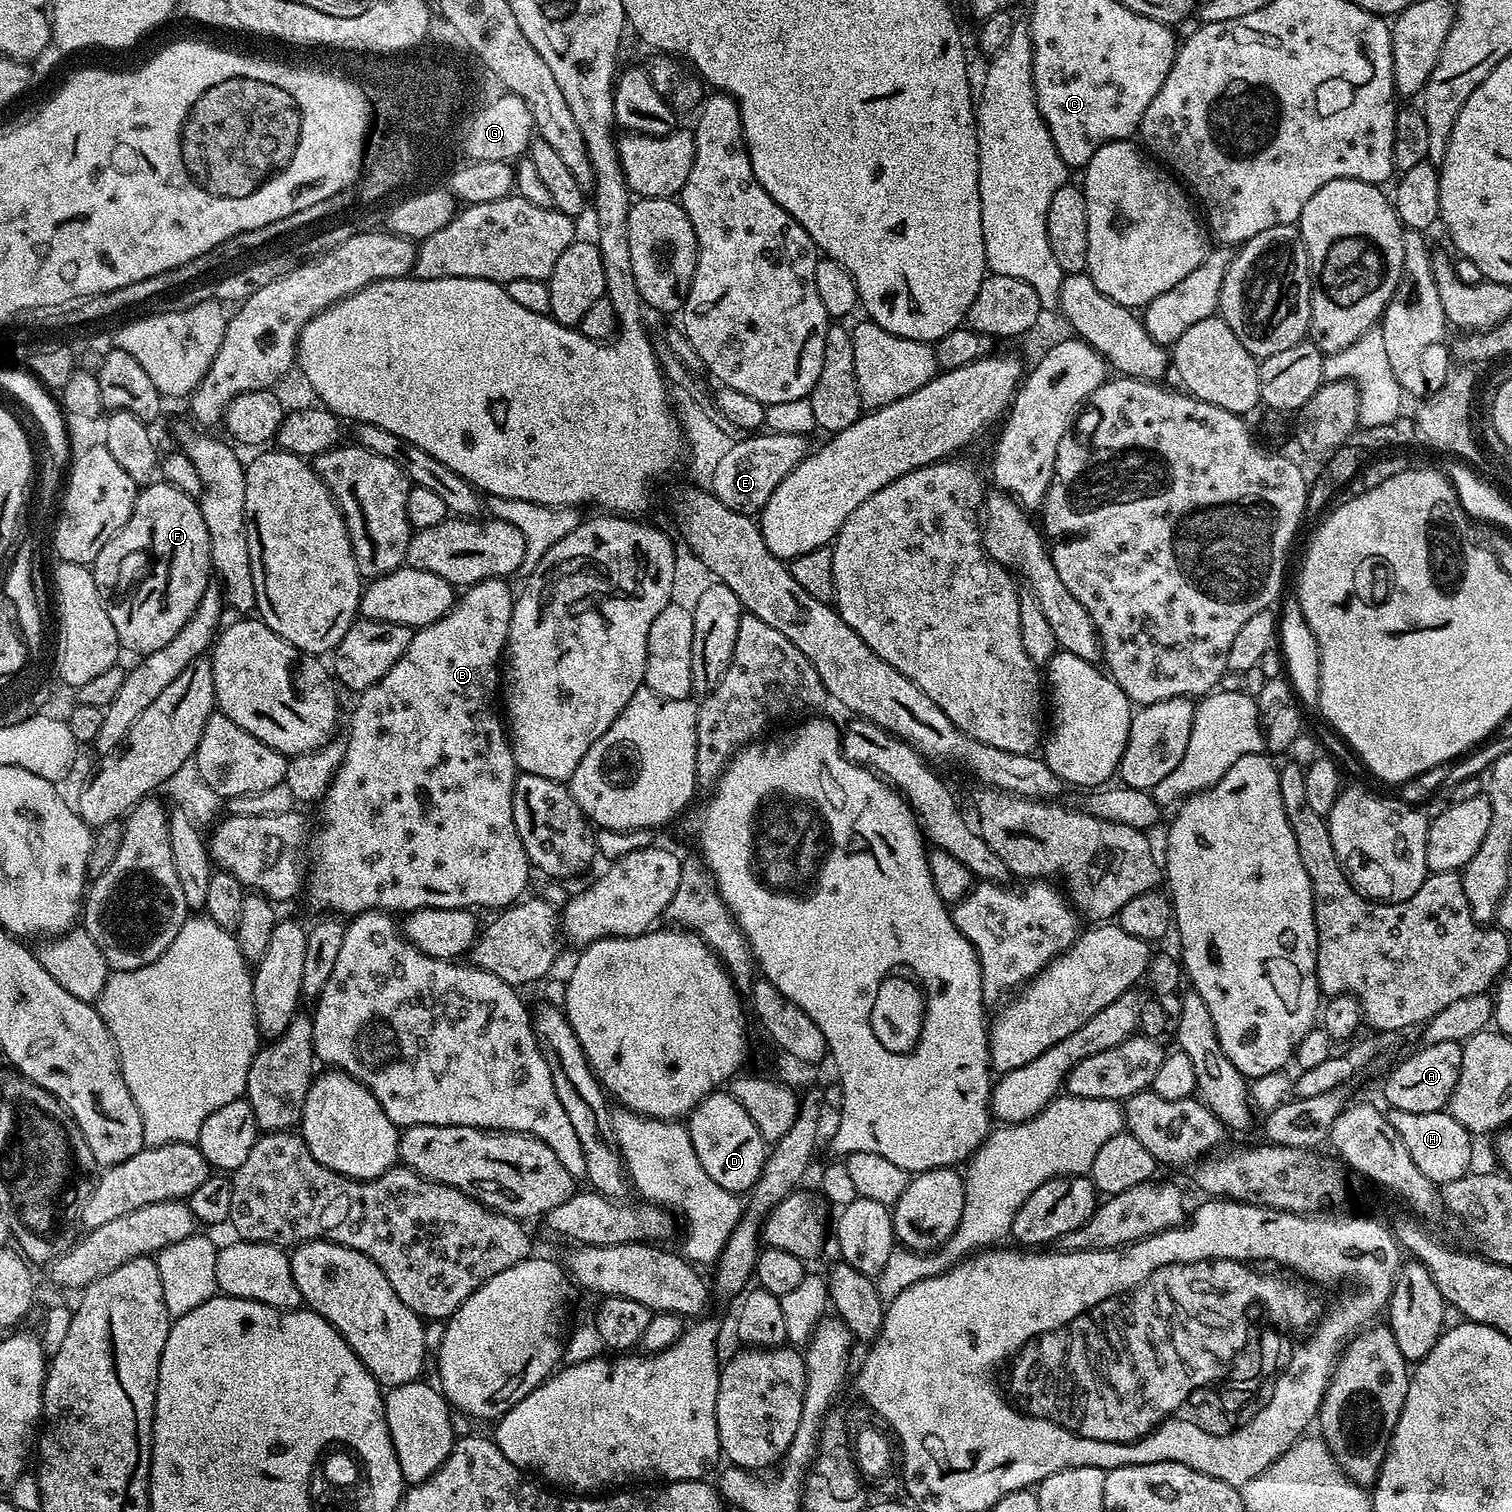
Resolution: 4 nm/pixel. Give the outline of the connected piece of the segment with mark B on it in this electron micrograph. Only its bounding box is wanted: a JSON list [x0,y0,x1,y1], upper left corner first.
[306,578,530,918]

